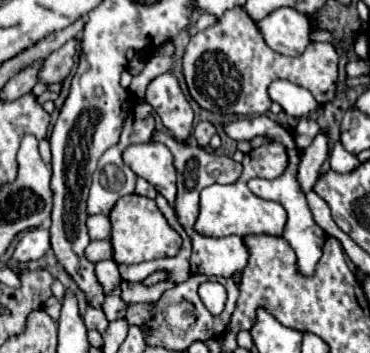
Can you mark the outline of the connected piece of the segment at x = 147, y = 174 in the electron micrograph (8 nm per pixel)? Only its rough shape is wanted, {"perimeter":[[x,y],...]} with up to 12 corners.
{"perimeter":[[162,142],[130,144],[124,164],[170,204],[174,156]]}

